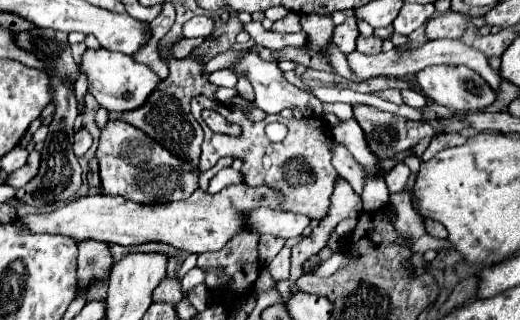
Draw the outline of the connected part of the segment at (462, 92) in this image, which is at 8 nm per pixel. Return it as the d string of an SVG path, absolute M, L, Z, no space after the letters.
M431 65L419 71L425 97L449 109L483 109L495 101L495 91L463 65Z

